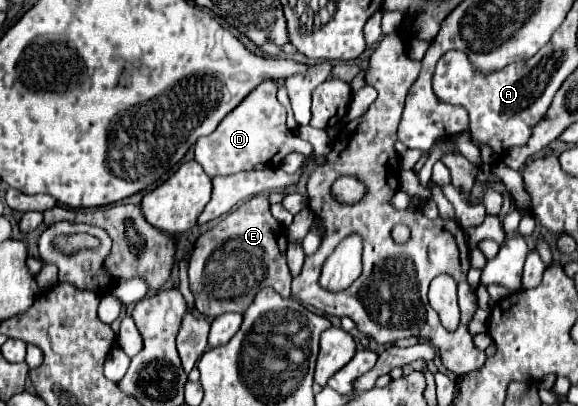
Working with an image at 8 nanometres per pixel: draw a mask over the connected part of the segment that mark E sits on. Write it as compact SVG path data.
M256 195L236 207L214 229L200 235L188 261L188 281L196 309L206 317L234 311L244 313L254 295L266 287L282 297L290 297L292 275L286 265L288 231L272 213L268 195Z

